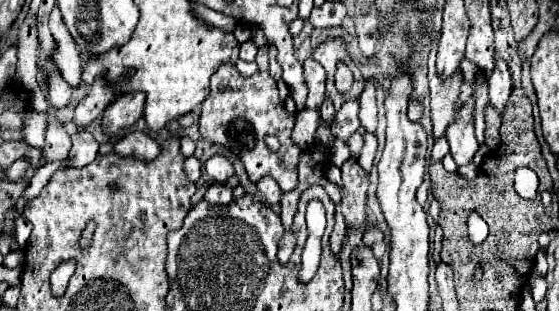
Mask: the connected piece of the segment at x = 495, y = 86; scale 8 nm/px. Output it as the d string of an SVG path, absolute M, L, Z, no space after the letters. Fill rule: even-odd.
M495 57L495 69L493 69L493 75L489 77L489 97L491 97L491 105L499 113L503 113L507 109L511 91L513 91L513 81L511 81L509 67L503 59Z

